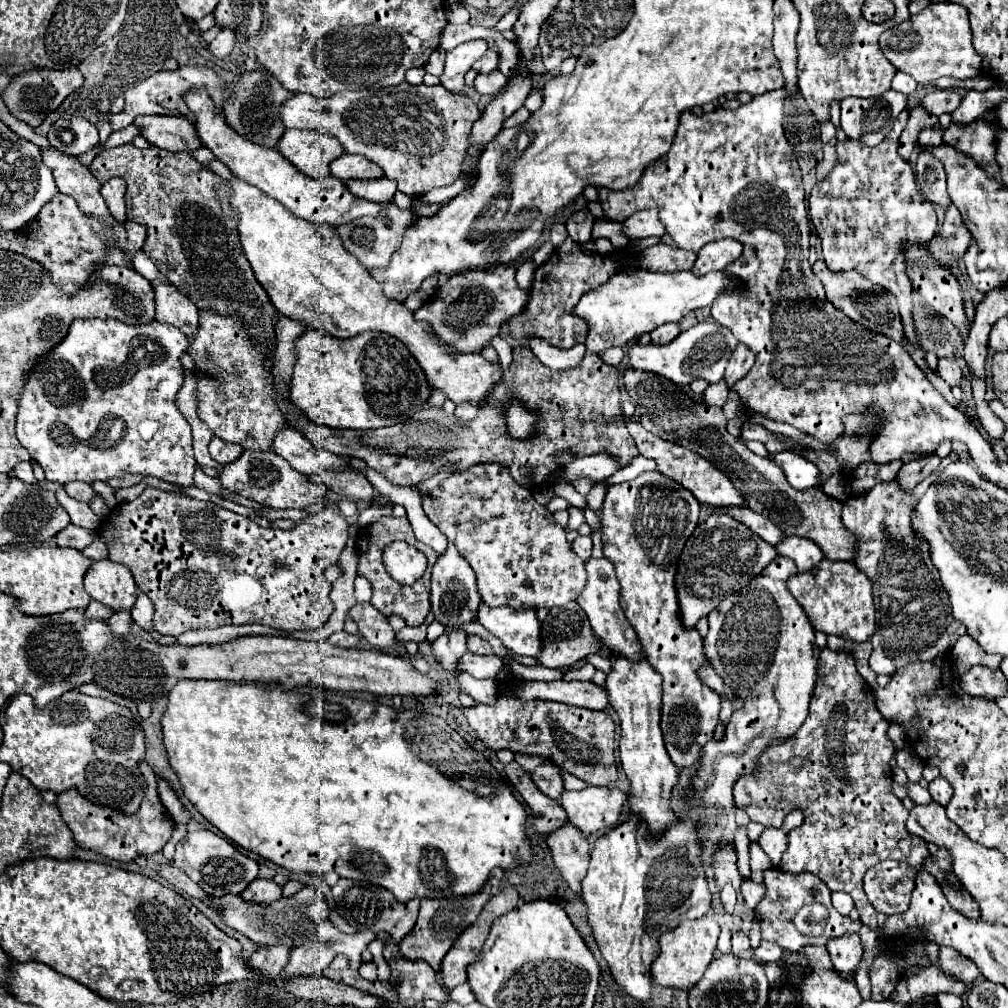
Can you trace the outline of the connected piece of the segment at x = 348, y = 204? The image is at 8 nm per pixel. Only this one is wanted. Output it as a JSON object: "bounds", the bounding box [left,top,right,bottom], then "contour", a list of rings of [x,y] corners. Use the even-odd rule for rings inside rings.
{"bounds":[183,88,385,226],"contour":[[[193,88],[183,94],[185,104],[195,114],[195,128],[201,138],[201,142],[239,178],[245,180],[251,186],[257,186],[267,196],[279,200],[287,210],[291,210],[297,218],[303,218],[313,224],[331,224],[341,226],[361,216],[377,216],[385,204],[369,204],[367,200],[361,200],[353,196],[343,180],[337,180],[335,176],[315,180],[305,174],[301,174],[289,160],[285,160],[275,148],[265,148],[259,144],[253,144],[251,140],[239,136],[233,132],[233,128],[227,126],[225,116],[215,110],[215,102],[207,94],[205,88]]]}

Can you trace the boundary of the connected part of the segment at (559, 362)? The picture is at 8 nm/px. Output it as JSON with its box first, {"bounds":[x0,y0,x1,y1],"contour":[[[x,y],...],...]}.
{"bounds":[529,336,585,370],"contour":[[[537,336],[529,338],[529,348],[551,370],[575,368],[581,362],[581,356],[585,354],[583,344],[575,344],[572,348],[557,348],[557,346],[553,346],[547,340],[541,340]]]}

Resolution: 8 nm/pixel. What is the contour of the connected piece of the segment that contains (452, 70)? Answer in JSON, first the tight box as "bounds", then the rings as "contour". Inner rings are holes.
{"bounds":[439,40,487,92],"contour":[[[473,40],[473,42],[463,42],[457,48],[447,52],[445,58],[445,68],[443,74],[439,76],[441,86],[445,86],[449,92],[463,92],[463,76],[465,72],[473,66],[475,60],[479,60],[483,56],[483,52],[487,50],[487,42],[485,40]]]}

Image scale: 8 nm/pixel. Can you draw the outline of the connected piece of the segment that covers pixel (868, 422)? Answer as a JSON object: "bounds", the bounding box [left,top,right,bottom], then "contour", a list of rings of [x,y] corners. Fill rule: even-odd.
{"bounds":[765,406,883,484],"contour":[[[869,406],[865,412],[857,412],[857,414],[849,414],[849,416],[845,416],[843,418],[843,424],[845,424],[845,430],[843,430],[843,436],[841,438],[837,438],[837,440],[833,440],[833,442],[829,442],[827,444],[827,452],[821,452],[821,450],[813,450],[813,448],[809,448],[809,446],[805,446],[805,444],[799,444],[799,442],[795,442],[793,438],[787,438],[787,436],[775,436],[775,438],[769,438],[765,443],[765,447],[771,453],[777,453],[782,451],[793,450],[793,452],[799,452],[799,454],[803,454],[809,462],[813,462],[817,468],[819,468],[819,474],[821,474],[821,478],[819,478],[819,484],[823,484],[829,476],[833,476],[833,474],[847,474],[845,470],[849,468],[849,470],[855,470],[861,462],[871,462],[871,454],[869,454],[869,446],[873,444],[873,440],[879,436],[879,426],[881,426],[881,422],[883,422],[883,416],[881,416],[881,410],[877,410],[877,408],[873,408],[873,406]]]}

